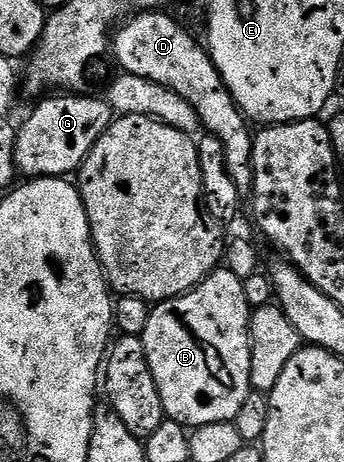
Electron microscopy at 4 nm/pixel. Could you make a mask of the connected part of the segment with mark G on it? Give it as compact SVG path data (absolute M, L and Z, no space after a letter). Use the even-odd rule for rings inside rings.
M100 95L45 96L45 101L24 122L19 122L16 131L16 168L25 178L67 178L79 170L94 143L98 143L114 120L112 104L103 96L96 96Z

